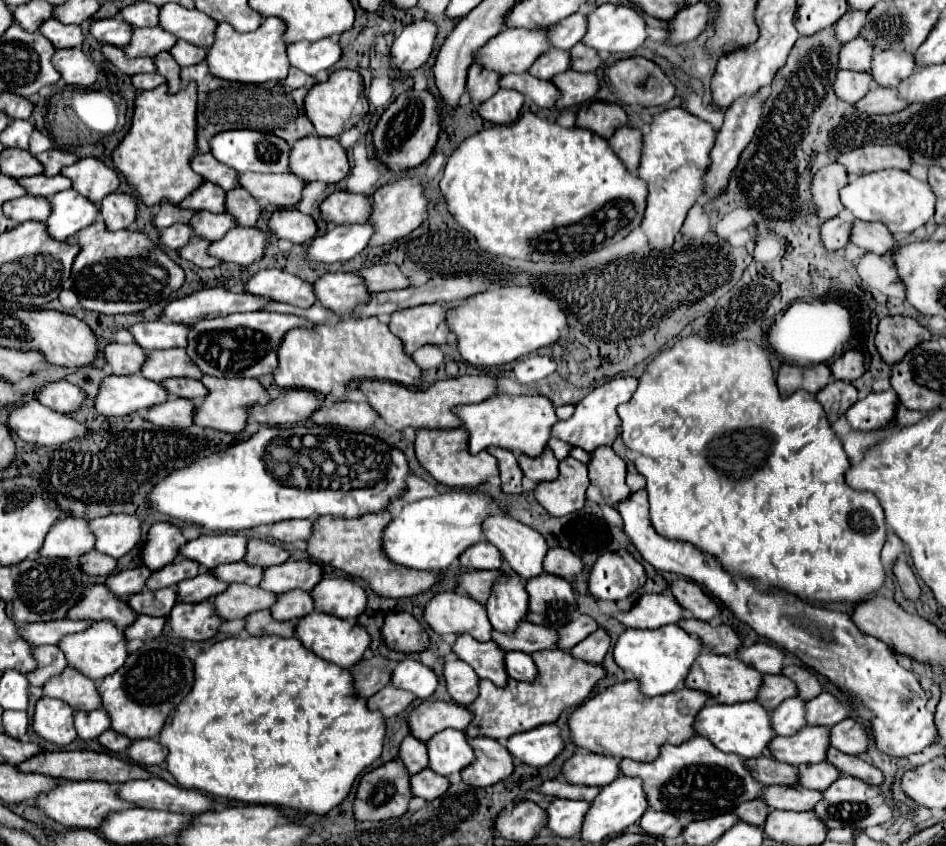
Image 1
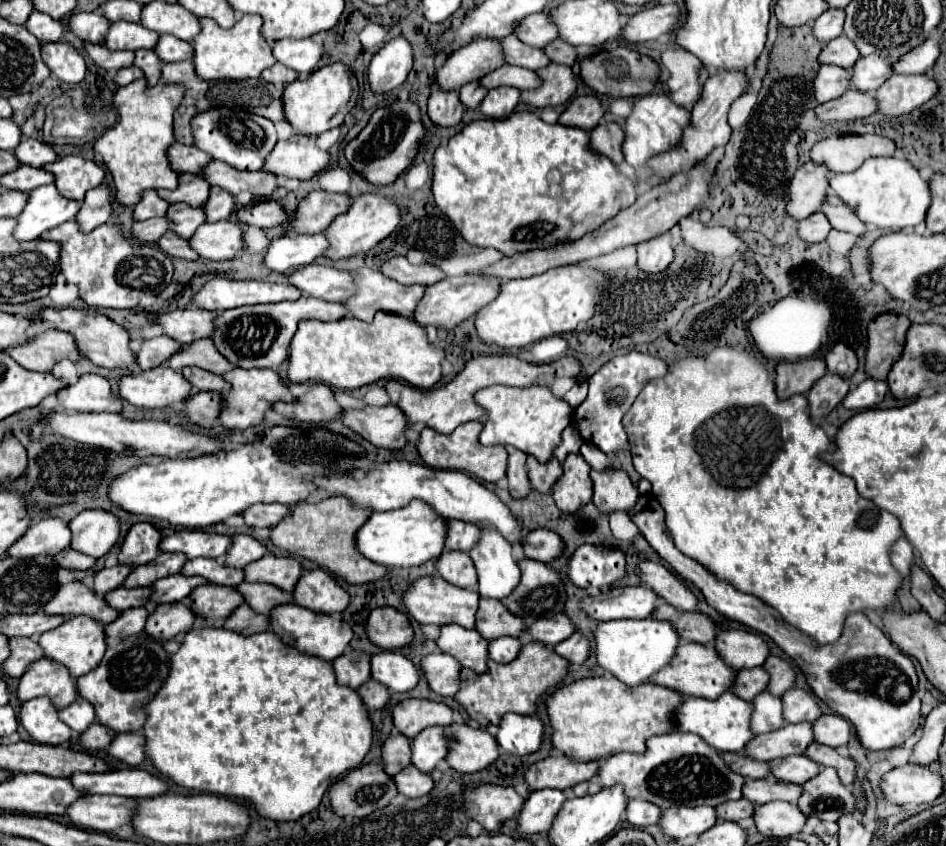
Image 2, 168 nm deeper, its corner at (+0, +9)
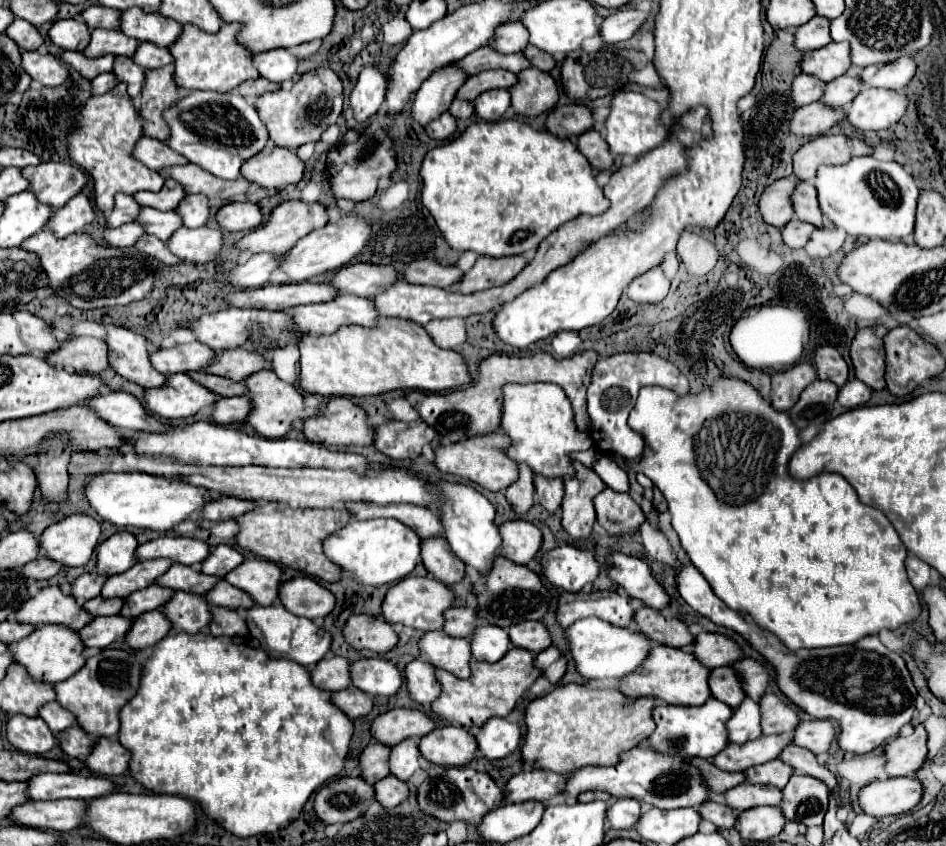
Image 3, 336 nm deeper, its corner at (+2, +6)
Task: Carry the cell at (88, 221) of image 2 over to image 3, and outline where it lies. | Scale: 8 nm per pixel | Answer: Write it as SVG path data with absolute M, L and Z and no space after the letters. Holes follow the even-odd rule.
M76 194L76 198L70 198L66 206L56 208L46 224L54 232L54 236L64 238L68 234L80 232L82 226L90 224L94 220L94 206L86 194Z

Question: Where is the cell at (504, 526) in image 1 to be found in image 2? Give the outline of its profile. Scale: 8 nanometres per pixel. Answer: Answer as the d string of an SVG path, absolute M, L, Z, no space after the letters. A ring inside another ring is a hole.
M390 461L376 467L352 471L350 475L330 475L330 479L322 479L318 487L332 493L346 495L354 505L368 507L372 511L390 511L390 509L404 507L412 499L422 499L432 507L436 507L436 511L446 519L458 519L464 523L496 529L512 545L522 545L522 539L524 539L522 523L496 497L496 493L458 471L436 471L420 463Z

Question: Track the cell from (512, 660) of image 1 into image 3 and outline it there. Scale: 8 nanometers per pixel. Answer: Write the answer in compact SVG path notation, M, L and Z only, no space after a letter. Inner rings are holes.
M482 624L470 636L470 652L482 662L498 662L508 652L508 648L508 634L498 626Z

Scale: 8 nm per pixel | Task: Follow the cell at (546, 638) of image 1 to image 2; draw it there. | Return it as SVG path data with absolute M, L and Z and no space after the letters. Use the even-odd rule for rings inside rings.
M480 599L480 609L476 615L476 631L492 641L502 635L508 637L524 637L526 623L524 619L512 615L502 603L490 603L488 599Z

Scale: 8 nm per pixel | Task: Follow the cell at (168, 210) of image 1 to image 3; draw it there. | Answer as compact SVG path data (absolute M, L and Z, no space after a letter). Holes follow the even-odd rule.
M116 194L114 196L114 208L106 216L106 226L108 228L118 228L122 224L134 222L138 212L140 212L140 206L136 204L136 200L132 196L128 196L128 194Z

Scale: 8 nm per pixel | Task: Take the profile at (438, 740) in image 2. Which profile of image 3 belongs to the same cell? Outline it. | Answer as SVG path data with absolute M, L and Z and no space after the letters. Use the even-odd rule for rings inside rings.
M404 740L396 746L392 746L390 750L390 758L388 758L388 766L390 766L390 774L396 776L398 780L408 780L418 768L418 740Z

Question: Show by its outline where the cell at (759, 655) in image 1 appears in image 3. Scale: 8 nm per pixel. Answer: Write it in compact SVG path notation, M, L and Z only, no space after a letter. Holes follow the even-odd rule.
M702 632L702 634L694 636L692 654L696 658L700 658L700 662L706 668L728 666L742 658L742 652L736 642L732 642L724 634L710 634L710 632Z

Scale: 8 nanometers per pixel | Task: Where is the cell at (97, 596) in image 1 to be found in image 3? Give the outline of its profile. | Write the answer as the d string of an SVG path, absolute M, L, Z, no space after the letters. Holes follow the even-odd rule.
M58 586L42 588L36 596L28 598L20 610L16 610L16 620L32 626L62 624L72 630L80 630L92 618L94 616L90 616L72 596L62 594Z

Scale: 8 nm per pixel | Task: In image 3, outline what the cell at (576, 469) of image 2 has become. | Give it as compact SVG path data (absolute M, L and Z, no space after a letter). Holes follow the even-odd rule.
M574 462L576 476L564 478L564 500L562 500L562 528L574 538L588 538L592 532L592 524L596 522L594 512L594 496L606 488L602 478L580 462Z

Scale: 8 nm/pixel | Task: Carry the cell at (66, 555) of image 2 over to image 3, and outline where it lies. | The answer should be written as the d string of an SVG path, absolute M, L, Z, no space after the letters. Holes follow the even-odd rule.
M38 556L36 560L28 562L28 566L24 566L24 568L20 570L20 574L22 574L24 578L48 580L48 578L52 578L60 568L62 568L62 566L56 564L56 562L52 562L50 558L42 558L42 556Z

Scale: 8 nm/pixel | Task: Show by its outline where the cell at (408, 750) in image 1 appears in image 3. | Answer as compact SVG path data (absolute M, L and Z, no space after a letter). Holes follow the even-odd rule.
M380 742L368 744L360 754L360 776L368 784L376 784L380 778L388 776L388 754L390 748L386 748Z

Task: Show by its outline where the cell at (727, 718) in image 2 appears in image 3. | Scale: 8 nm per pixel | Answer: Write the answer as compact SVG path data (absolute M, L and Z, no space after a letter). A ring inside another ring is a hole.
M708 698L708 702L704 702L702 706L672 706L672 704L658 704L652 710L652 718L656 722L656 730L646 738L646 746L650 746L656 752L662 754L670 754L676 756L680 752L680 756L684 758L714 758L720 750L724 750L724 746L728 744L728 730L726 730L726 720L732 716L732 708L728 708L728 704L716 700L716 698Z

